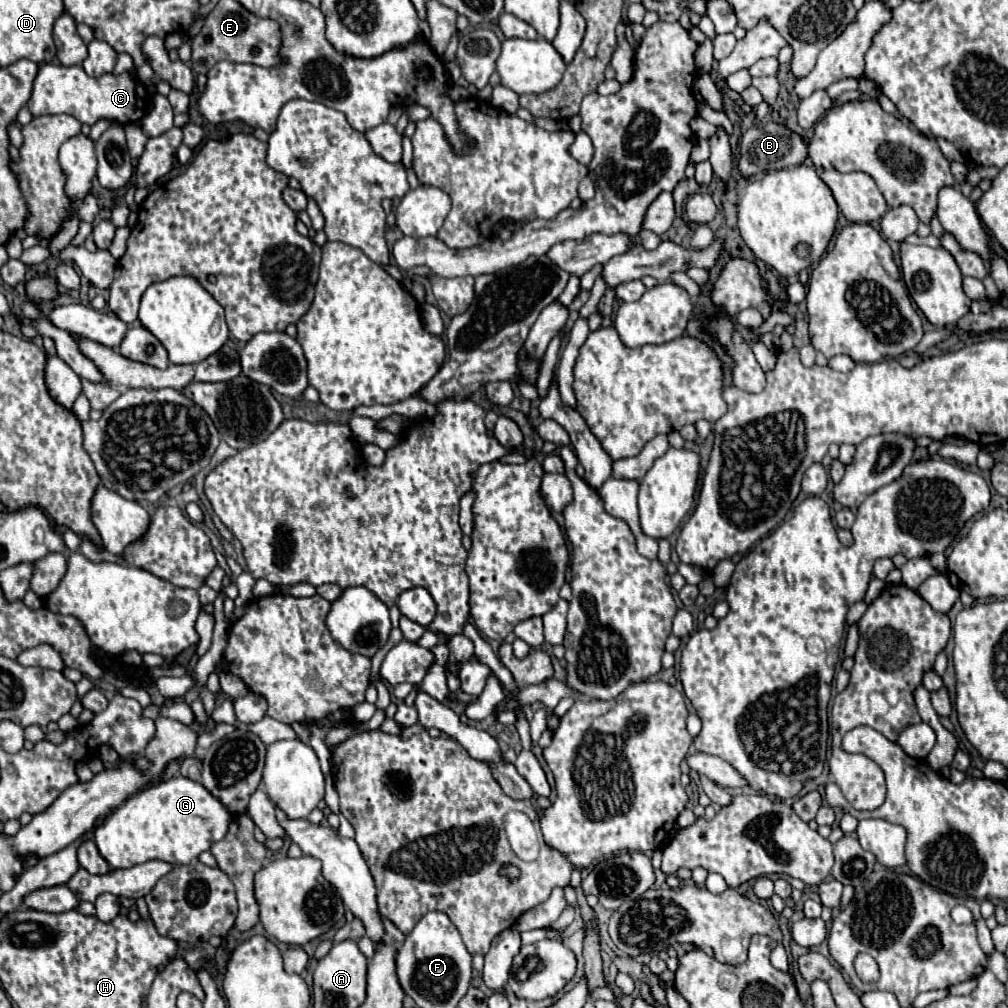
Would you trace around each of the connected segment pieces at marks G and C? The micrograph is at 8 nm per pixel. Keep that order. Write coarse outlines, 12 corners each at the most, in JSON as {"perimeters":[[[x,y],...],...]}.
{"perimeters":[[[179,775],[131,795],[93,831],[113,869],[189,865],[231,815]],[[41,65],[33,117],[137,123],[151,111],[131,73]]]}

